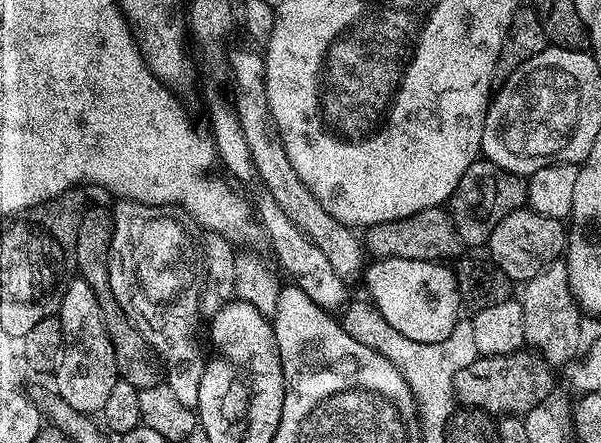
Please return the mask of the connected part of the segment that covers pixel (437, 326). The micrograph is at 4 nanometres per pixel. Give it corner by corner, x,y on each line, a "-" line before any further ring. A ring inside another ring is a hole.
386,256
374,259
372,263
368,265
365,279
369,282
371,303
383,314
383,318
387,318
387,322
391,322
403,338
411,338
411,342
438,344
446,340
457,325
457,311
463,308
456,271
448,263
436,260

